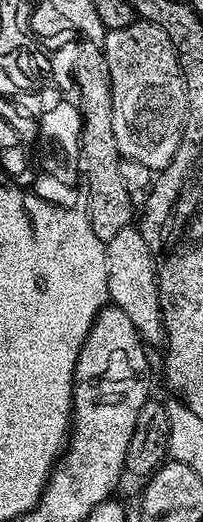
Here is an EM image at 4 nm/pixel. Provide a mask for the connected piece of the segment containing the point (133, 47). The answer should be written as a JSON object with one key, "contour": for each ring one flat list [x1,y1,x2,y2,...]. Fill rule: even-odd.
{"contour":[[136,19,128,27,120,27,120,31,109,31,104,42,106,58,108,59,108,75,112,87,112,131,116,131,116,147,122,157,136,159,136,163,144,163,151,171,166,169,176,155,178,145,182,141,182,128,186,126,186,81,182,78,182,69,178,65,178,52,172,47,168,35,159,25,153,25,150,21]]}

